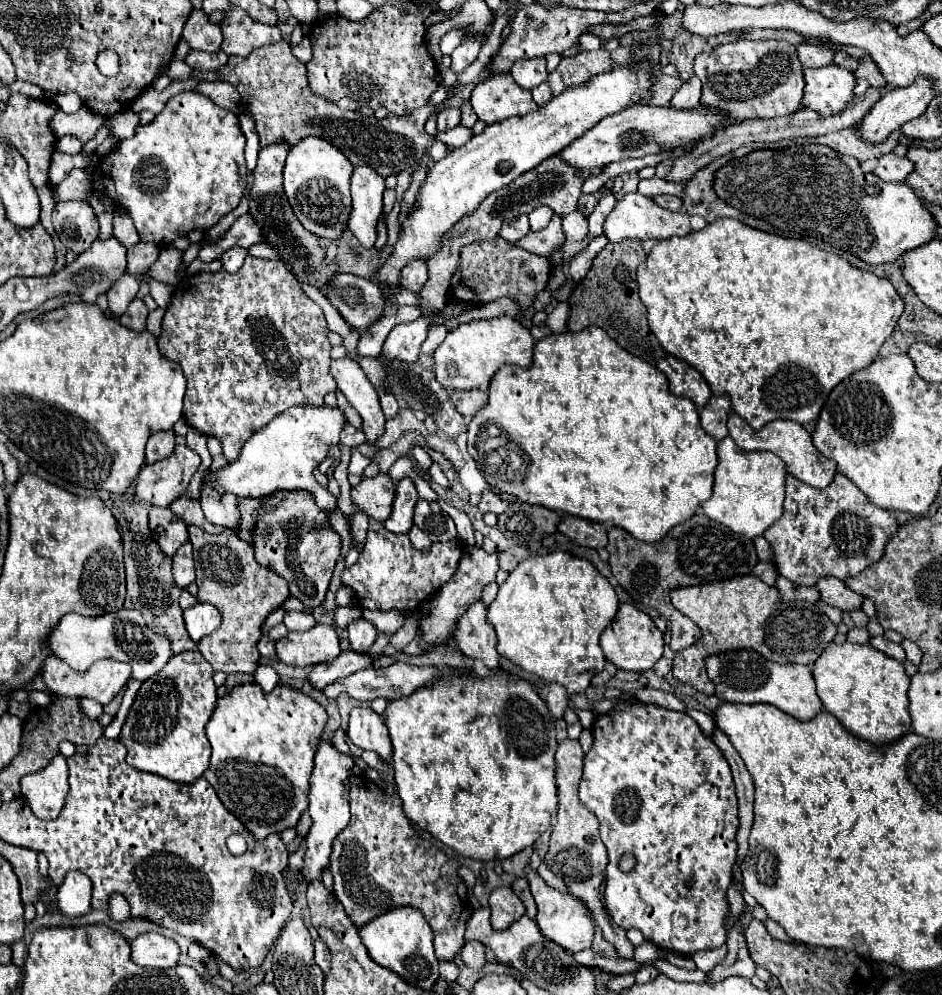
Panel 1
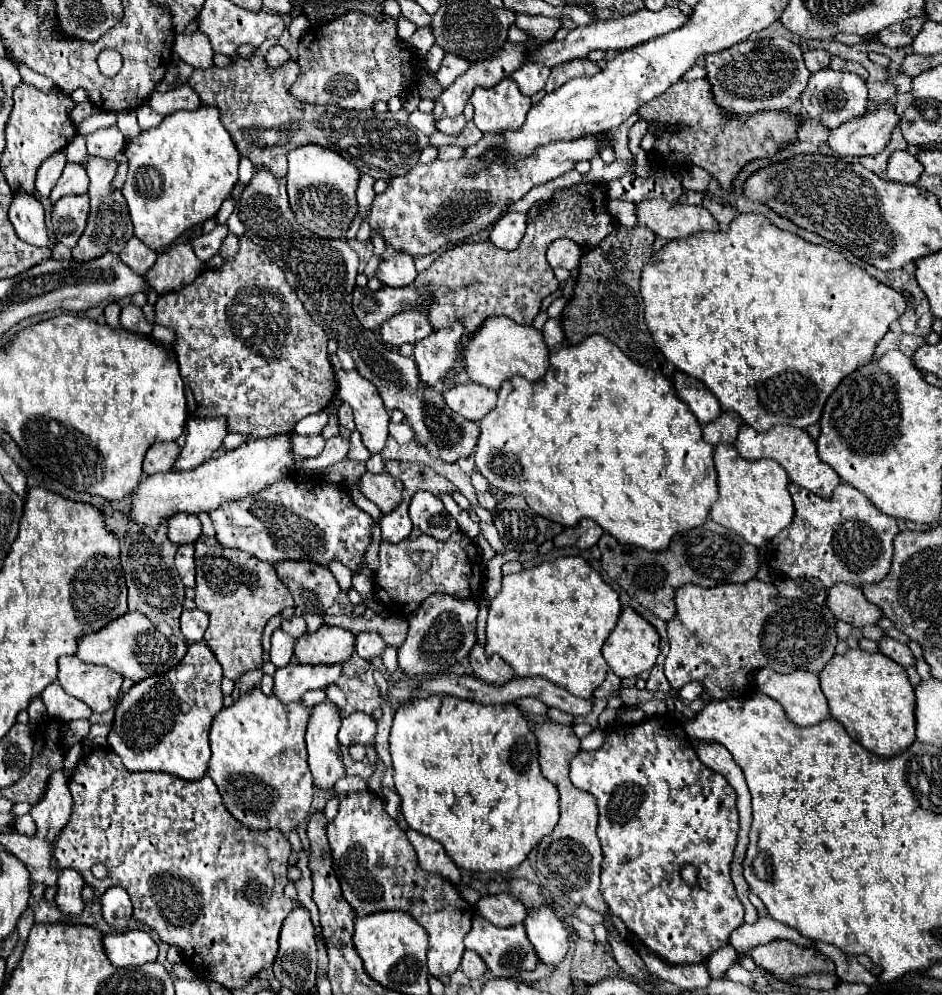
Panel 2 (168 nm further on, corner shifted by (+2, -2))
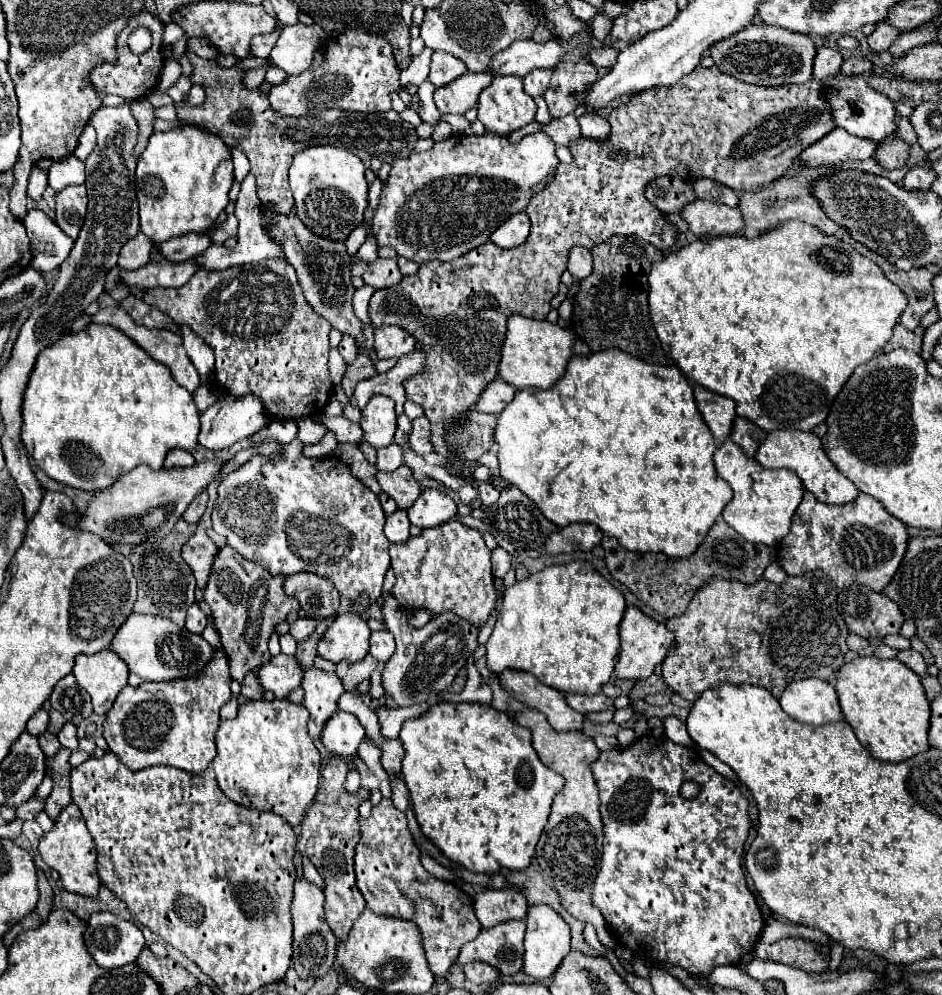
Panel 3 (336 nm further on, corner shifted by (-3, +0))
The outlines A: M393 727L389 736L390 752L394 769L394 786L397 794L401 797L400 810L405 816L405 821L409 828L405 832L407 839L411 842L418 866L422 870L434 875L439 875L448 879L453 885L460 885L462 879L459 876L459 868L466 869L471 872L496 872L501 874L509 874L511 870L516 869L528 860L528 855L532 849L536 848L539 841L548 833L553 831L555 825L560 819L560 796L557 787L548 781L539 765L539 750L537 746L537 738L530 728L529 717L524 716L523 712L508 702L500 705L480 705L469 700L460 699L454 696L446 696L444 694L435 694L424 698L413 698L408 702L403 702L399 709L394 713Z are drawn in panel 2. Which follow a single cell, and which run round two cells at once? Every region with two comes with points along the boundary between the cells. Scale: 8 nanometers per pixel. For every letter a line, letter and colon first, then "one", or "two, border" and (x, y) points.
A: two, border (409, 828), (413, 828), (427, 837), (433, 838), (458, 868)

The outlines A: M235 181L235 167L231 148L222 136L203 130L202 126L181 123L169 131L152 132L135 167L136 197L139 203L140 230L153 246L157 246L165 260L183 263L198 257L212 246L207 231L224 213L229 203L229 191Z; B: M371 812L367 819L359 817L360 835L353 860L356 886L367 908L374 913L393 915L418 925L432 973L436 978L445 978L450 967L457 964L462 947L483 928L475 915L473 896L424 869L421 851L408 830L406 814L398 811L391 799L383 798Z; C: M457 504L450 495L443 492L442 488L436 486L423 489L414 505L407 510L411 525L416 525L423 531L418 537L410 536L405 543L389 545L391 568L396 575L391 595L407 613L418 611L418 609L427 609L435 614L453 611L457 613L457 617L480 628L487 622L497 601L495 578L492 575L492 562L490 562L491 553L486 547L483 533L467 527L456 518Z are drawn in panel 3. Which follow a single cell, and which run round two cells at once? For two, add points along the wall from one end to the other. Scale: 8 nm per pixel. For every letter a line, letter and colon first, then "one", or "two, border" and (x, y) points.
A: two, border (206, 233), (187, 232), (179, 234), (176, 237), (168, 238), (157, 246)
B: one
C: two, border (455, 518), (440, 526), (422, 529)

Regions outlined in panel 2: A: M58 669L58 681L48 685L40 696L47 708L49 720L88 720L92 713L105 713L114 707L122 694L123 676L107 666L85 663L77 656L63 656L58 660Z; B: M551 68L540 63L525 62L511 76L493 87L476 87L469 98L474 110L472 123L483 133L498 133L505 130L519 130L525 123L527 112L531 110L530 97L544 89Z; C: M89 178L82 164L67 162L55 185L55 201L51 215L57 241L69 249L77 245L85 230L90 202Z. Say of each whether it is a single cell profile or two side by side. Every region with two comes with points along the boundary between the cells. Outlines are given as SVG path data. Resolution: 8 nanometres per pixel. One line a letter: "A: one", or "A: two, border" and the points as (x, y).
A: two, border (58, 681), (62, 688), (80, 698), (93, 712)
B: two, border (510, 78), (514, 80), (518, 88), (529, 98)
C: two, border (87, 194), (64, 194), (57, 201)

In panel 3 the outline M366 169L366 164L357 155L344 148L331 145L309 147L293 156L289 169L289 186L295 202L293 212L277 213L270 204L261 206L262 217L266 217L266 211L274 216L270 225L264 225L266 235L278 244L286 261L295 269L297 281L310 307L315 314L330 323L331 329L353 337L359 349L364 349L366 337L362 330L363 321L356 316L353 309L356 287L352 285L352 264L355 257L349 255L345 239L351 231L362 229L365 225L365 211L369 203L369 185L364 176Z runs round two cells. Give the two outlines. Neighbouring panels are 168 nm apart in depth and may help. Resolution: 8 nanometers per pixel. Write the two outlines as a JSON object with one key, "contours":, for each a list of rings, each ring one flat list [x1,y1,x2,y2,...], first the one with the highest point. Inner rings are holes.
{"contours":[[[323,145,298,152,293,156,289,169,289,186,295,202,293,212,319,237,345,242,351,231,362,229,365,225,365,211,369,203,369,185,364,176,366,169,366,164,357,155,341,147]],[[263,204,262,217,266,217,266,211,274,216,270,225,268,223,264,225,266,235,278,244,286,261,295,269,297,281,310,307,314,309,315,314,330,323,331,329,353,337,357,348,364,349,366,337,362,330,363,321,356,316,353,309,356,287,352,285,352,264,355,257,349,255,345,242,319,237,300,221,295,212,277,213,270,204]]]}

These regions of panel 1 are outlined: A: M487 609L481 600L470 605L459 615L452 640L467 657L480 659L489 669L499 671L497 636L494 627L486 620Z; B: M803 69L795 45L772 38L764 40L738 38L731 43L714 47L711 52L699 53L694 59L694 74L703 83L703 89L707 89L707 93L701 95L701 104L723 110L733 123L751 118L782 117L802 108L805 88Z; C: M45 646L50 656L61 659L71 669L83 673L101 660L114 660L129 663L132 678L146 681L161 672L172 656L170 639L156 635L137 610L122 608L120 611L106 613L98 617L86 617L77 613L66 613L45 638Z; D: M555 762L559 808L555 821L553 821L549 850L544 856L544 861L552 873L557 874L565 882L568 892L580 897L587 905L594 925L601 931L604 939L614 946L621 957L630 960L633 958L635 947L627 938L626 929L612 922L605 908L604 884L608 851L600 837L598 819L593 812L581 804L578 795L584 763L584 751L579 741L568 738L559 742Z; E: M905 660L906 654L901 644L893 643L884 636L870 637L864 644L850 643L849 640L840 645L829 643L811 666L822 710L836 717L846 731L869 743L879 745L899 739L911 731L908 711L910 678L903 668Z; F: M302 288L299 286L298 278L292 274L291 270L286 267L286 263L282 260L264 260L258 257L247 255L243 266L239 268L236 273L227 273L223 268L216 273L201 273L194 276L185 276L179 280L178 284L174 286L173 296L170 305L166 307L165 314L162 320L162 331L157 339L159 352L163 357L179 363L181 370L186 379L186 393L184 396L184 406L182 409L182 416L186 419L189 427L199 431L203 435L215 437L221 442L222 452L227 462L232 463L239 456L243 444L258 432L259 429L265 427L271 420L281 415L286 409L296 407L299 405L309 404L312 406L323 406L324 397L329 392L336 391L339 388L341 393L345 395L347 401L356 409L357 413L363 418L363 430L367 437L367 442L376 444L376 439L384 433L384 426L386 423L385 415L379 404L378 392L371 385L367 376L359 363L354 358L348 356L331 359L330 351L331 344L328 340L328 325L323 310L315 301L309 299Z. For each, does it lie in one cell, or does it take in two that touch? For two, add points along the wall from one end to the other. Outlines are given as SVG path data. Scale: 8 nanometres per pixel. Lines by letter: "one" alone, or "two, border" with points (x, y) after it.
A: one
B: one
C: one
D: one
E: two, border (867, 642), (888, 656), (902, 662)
F: two, border (332, 360), (329, 364), (329, 371), (337, 387)

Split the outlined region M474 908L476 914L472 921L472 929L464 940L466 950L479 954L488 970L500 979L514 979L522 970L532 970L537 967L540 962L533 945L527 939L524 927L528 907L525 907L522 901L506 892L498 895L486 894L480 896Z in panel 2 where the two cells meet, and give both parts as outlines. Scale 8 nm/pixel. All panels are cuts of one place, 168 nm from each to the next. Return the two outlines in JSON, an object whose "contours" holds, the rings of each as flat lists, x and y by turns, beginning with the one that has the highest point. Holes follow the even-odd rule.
{"contours":[[[506,892,480,896,474,908,479,917,497,927,524,924,525,917,528,915,528,907]],[[475,914,472,929,465,936,464,947,466,950,479,954,488,970,500,979,514,979,515,975,522,970,535,969,540,963,533,950,533,945,527,939,526,930,522,923,511,927,497,927]]]}

